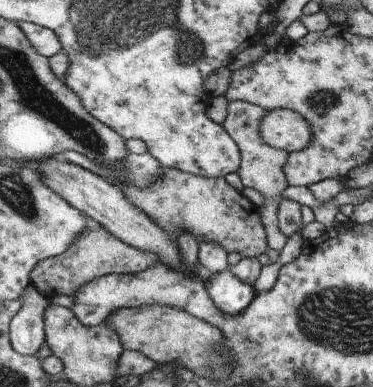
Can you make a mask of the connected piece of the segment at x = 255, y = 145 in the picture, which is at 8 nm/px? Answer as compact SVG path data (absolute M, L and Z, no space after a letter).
M228 101L227 115L220 125L239 149L240 163L235 173L240 178L241 184L244 188L252 188L263 197L258 209L267 247L280 252L287 237L277 228L277 207L281 203L282 191L289 185L283 172L287 153L278 148L270 147L262 141L257 129L264 112L259 105L247 101Z

